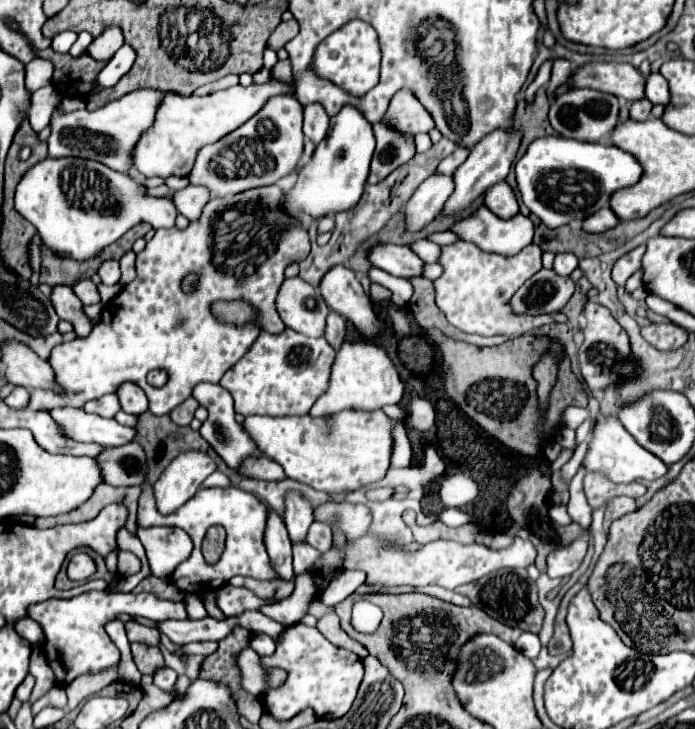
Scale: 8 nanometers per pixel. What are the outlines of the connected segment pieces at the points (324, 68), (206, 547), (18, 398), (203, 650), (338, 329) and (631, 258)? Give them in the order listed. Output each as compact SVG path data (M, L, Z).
M351 20L319 44L313 58L313 64L315 64L313 70L321 78L331 80L343 90L355 96L363 96L379 82L379 62L381 62L381 50L379 50L375 30L363 20Z
M211 526L207 530L207 536L203 540L203 556L209 564L215 564L221 554L223 554L223 546L225 546L225 530L223 526Z
M15 386L13 392L5 398L5 404L11 408L25 408L29 402L29 390L23 386Z
M193 642L188 644L188 648L175 650L174 654L181 656L188 652L189 654L203 654L204 656L208 656L217 650L218 643L217 642Z
M329 312L329 316L327 316L327 326L325 326L325 338L327 338L327 342L335 348L335 350L339 350L339 346L341 346L341 342L343 342L343 336L345 336L345 318L341 316L341 314L337 314L337 312Z
M637 246L635 250L627 252L625 256L621 256L621 258L615 262L615 266L613 266L613 280L615 280L615 284L625 286L627 278L641 268L643 252L645 252L645 246Z

